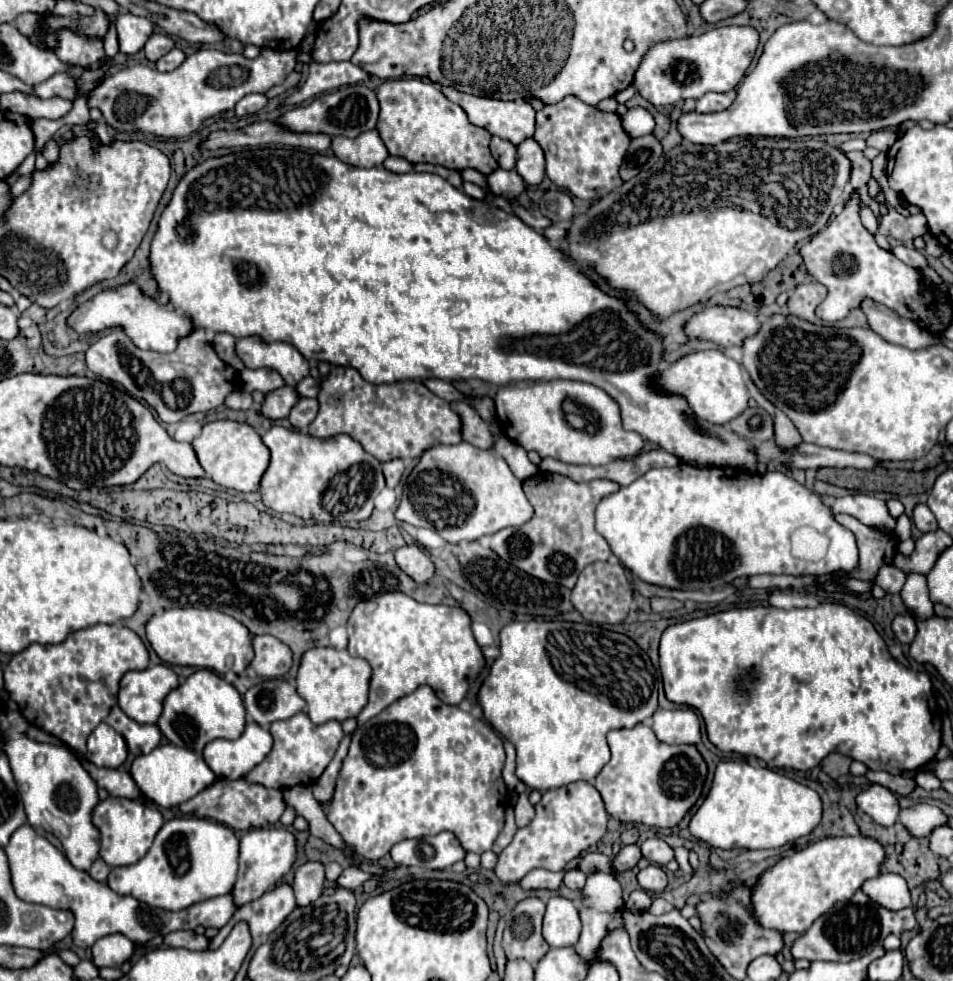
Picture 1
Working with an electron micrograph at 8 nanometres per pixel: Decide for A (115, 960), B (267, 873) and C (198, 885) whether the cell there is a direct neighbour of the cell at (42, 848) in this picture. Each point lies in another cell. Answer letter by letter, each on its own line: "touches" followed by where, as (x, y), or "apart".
A: touches (116, 933)
B: touches (234, 900)
C: touches (161, 906)

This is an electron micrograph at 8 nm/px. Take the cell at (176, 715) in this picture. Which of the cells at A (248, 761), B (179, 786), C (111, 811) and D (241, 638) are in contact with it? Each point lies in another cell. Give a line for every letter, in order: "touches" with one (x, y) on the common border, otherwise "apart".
A: touches (225, 738)
B: touches (185, 748)
C: apart
D: touches (212, 670)

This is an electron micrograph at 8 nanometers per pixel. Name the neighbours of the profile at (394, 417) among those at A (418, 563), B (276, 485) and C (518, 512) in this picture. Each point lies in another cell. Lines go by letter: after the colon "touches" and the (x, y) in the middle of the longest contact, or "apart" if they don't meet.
A: apart
B: touches (352, 438)
C: touches (440, 443)

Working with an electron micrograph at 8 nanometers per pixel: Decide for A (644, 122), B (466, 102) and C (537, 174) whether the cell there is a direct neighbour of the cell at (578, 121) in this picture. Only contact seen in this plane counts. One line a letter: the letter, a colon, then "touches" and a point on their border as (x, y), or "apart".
A: touches (624, 129)
B: touches (534, 124)
C: touches (543, 153)

